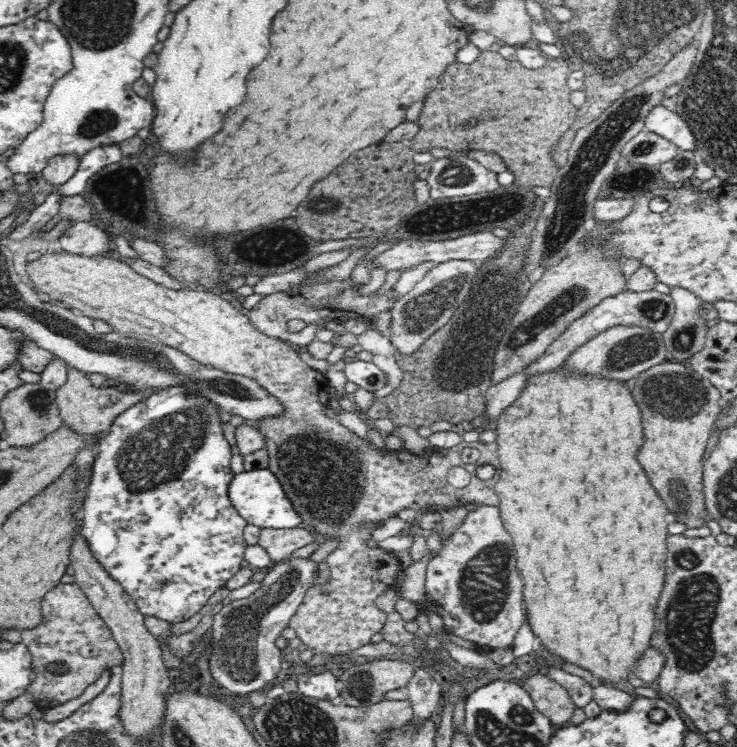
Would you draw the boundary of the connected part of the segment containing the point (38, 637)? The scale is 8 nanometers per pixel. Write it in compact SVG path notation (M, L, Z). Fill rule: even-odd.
M78 583L60 584L54 590L50 590L41 601L41 608L42 623L36 628L22 631L21 636L22 643L31 654L32 673L34 672L34 680L30 682L27 693L36 708L46 711L54 706L66 704L72 698L78 698L86 687L95 684L102 672L114 666L121 668L123 656L104 620L96 613L91 601Z

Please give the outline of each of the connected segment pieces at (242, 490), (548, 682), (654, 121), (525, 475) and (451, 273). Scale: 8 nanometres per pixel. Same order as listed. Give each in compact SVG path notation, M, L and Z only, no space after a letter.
M267 468L234 474L227 486L227 497L243 519L260 529L294 528L301 523L278 479Z
M543 674L524 680L521 687L530 695L538 712L554 726L569 724L575 706L566 688Z
M661 103L649 110L644 117L644 125L645 131L655 133L668 140L678 149L694 151L696 148L694 135L690 133L686 122L674 110L666 109Z
M544 372L540 376L534 376L530 384L522 390L519 398L508 408L504 409L496 419L497 451L499 468L495 484L495 494L499 498L499 509L505 529L510 533L514 542L514 556L517 571L524 582L524 608L526 608L526 620L536 639L536 647L543 648L545 652L561 659L566 664L572 664L584 668L600 681L603 685L626 682L634 677L635 665L644 656L644 652L650 648L650 638L654 634L654 612L656 602L664 584L664 572L667 560L667 536L669 532L666 526L672 521L672 513L664 506L656 490L650 486L646 474L636 462L636 450L642 444L642 426L640 426L640 412L628 389L622 385L624 382L615 380L556 380L558 376L566 376L563 372Z
M450 260L435 264L412 290L393 304L390 308L391 322L388 336L400 354L413 354L427 336L449 321L458 305L469 295L473 280L481 270L480 265L468 260Z

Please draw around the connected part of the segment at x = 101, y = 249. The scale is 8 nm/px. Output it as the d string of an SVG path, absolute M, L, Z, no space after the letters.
M72 222L72 228L66 232L66 236L62 236L57 246L80 256L109 256L110 250L113 248L106 229L94 222Z

